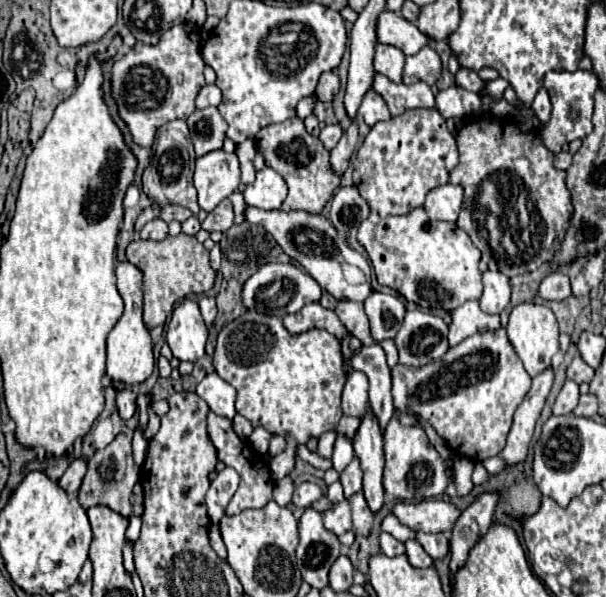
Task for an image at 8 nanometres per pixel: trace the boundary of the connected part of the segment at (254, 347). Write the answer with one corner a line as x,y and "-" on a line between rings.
247,310
237,320
223,326
217,336
213,366
217,374
237,390
235,408
253,426
263,426
271,434
285,436
287,450
271,458
273,480
289,476
295,468
297,446
309,438
335,430
341,412
341,392
347,380
339,340
327,330
307,330
289,334
277,316

